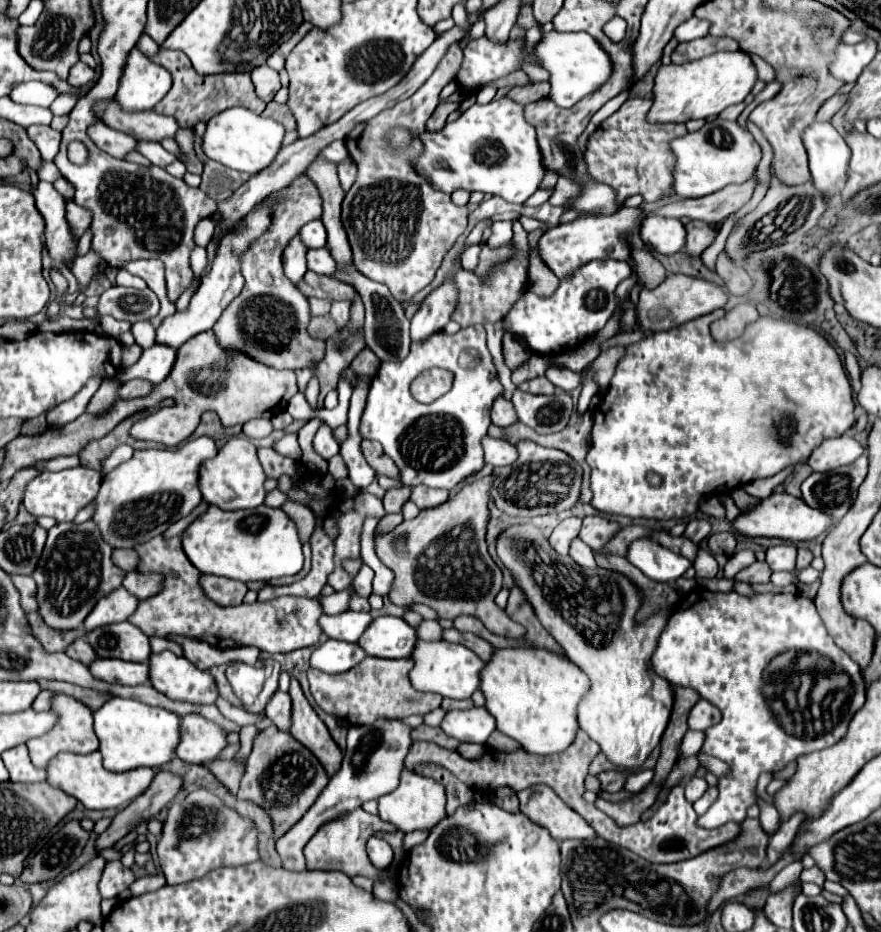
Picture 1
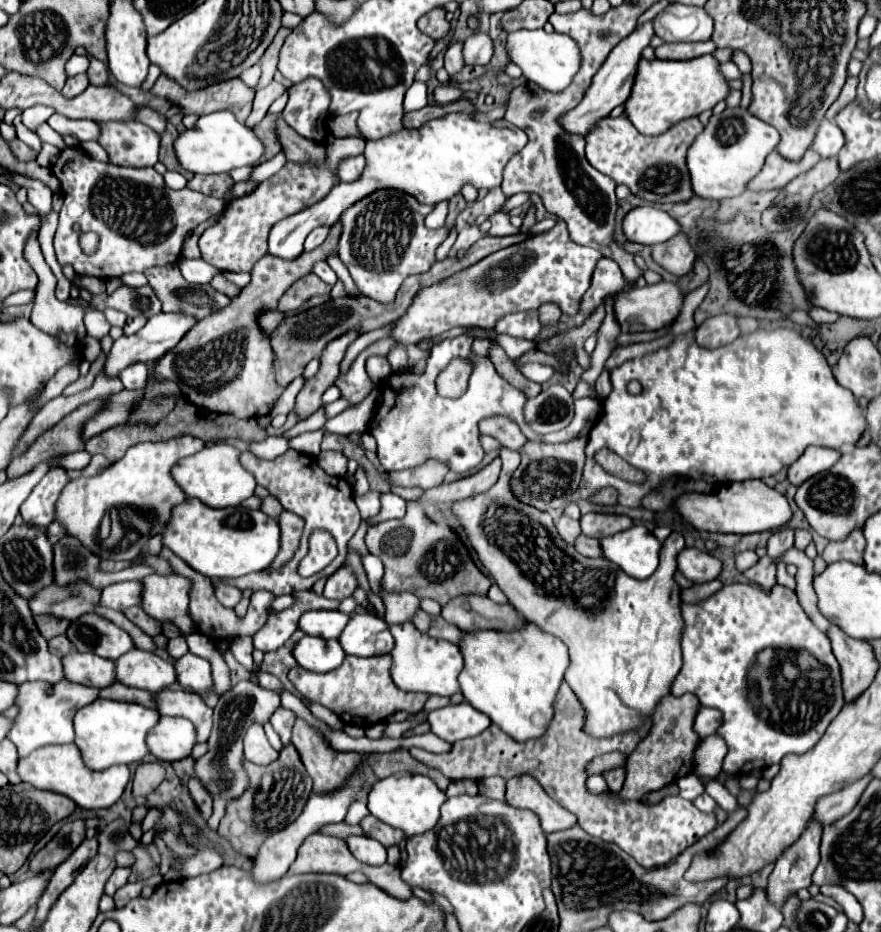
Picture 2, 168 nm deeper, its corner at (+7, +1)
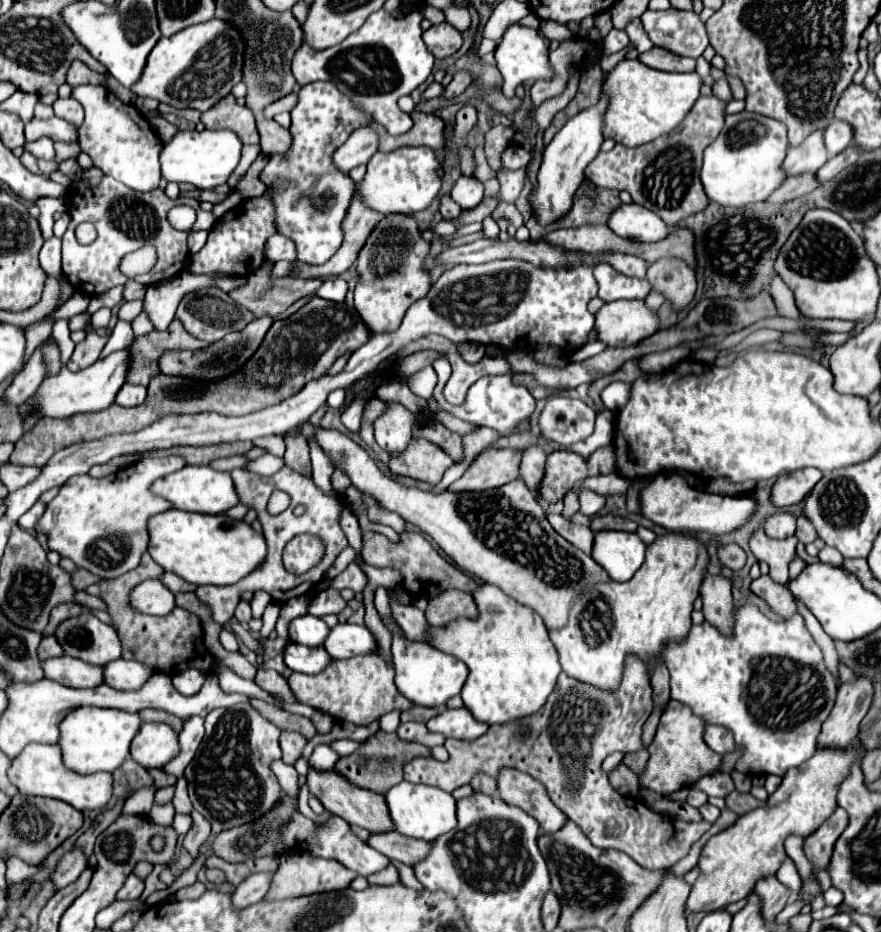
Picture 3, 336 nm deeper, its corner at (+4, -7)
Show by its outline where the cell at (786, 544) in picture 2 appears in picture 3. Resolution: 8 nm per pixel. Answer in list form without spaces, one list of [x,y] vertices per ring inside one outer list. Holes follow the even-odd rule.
[[[781,510],[767,518],[765,522],[765,532],[771,538],[787,538],[795,534],[795,516],[787,510]]]

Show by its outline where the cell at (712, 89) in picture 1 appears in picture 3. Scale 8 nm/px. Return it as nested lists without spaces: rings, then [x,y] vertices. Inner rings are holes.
[[[621,60],[611,72],[605,74],[601,86],[609,98],[603,116],[603,138],[611,138],[615,144],[633,148],[675,130],[699,98],[699,86],[701,78],[695,72],[669,74],[649,68],[639,60]]]

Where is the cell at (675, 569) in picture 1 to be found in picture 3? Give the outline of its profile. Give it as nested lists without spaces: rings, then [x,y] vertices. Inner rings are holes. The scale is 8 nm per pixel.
[[[603,530],[595,532],[591,556],[607,570],[613,580],[625,582],[643,564],[645,544],[639,540],[637,534]]]

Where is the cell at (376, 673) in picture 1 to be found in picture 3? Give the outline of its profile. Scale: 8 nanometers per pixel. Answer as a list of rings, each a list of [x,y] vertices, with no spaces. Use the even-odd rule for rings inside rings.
[[[367,654],[367,656],[345,658],[345,660],[331,660],[327,668],[323,668],[319,674],[313,674],[313,676],[293,672],[287,682],[303,704],[309,704],[325,712],[333,716],[335,720],[367,726],[391,710],[411,708],[411,702],[397,692],[393,684],[393,676],[395,676],[395,670],[389,668],[381,656]]]

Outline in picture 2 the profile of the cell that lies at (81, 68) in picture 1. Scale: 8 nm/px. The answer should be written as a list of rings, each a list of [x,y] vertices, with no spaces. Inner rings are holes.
[[[78,74],[78,76],[72,76],[66,80],[66,86],[62,88],[64,96],[78,96],[82,90],[86,90],[88,86],[88,76],[86,74]]]

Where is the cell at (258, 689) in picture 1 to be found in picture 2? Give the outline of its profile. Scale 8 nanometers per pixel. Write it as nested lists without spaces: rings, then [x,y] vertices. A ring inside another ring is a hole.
[[[240,680],[236,686],[232,686],[232,690],[228,690],[226,694],[220,696],[220,700],[214,708],[214,730],[208,740],[210,752],[196,760],[196,772],[194,772],[196,778],[204,780],[204,786],[212,794],[216,794],[218,790],[224,790],[228,800],[232,800],[232,798],[240,796],[240,792],[244,792],[244,784],[248,784],[248,780],[244,776],[244,768],[242,768],[244,732],[252,722],[258,722],[258,724],[266,722],[278,706],[280,706],[280,696],[252,680]]]

